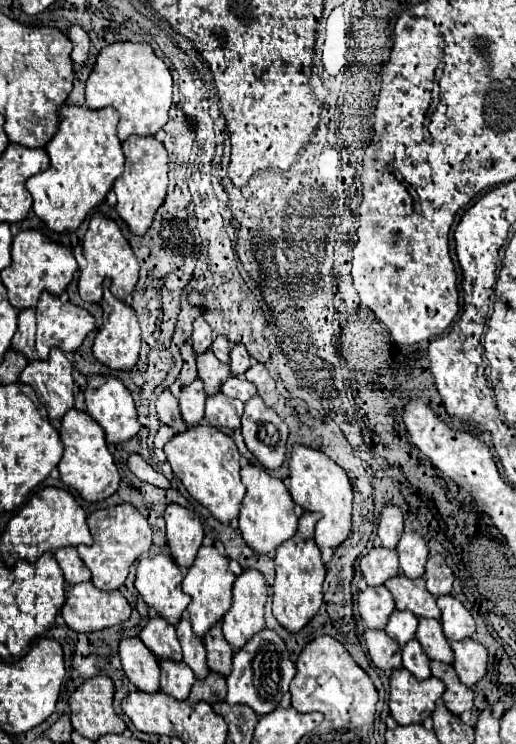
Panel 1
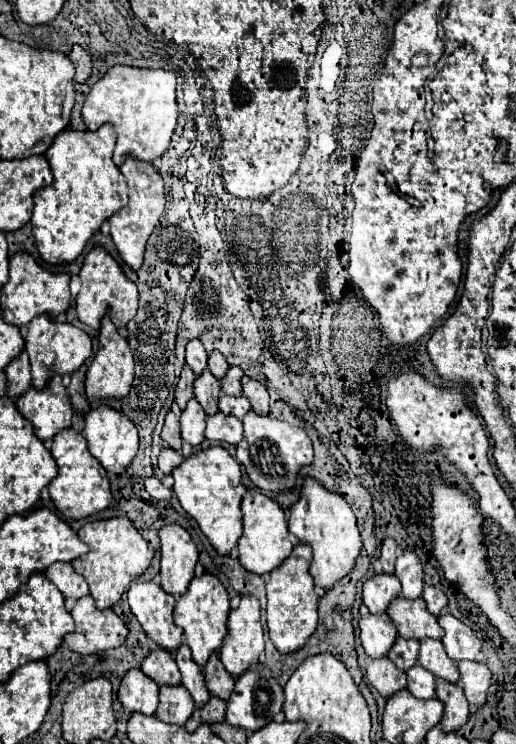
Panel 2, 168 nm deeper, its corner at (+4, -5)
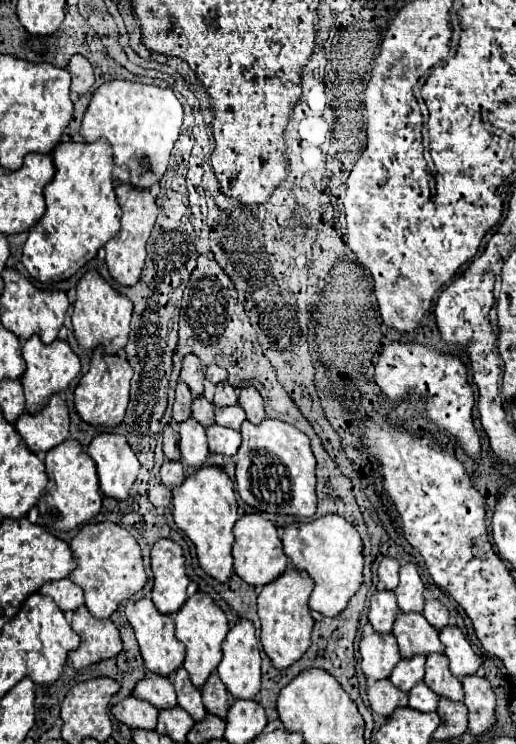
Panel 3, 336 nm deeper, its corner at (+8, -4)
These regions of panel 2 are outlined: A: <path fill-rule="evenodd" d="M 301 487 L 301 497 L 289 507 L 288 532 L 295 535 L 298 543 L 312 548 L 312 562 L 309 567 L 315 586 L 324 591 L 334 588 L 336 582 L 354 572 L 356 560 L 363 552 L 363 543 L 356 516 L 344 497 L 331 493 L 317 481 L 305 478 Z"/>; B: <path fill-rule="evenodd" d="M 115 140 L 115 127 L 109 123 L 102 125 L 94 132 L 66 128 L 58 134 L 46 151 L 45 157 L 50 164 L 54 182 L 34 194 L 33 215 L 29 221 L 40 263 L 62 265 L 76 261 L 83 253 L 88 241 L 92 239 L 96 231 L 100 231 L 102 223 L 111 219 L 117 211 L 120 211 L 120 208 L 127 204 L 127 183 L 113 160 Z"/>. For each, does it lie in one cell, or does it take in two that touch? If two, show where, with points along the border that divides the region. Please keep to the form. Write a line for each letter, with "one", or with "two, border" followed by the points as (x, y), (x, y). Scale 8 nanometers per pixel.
A: one
B: one

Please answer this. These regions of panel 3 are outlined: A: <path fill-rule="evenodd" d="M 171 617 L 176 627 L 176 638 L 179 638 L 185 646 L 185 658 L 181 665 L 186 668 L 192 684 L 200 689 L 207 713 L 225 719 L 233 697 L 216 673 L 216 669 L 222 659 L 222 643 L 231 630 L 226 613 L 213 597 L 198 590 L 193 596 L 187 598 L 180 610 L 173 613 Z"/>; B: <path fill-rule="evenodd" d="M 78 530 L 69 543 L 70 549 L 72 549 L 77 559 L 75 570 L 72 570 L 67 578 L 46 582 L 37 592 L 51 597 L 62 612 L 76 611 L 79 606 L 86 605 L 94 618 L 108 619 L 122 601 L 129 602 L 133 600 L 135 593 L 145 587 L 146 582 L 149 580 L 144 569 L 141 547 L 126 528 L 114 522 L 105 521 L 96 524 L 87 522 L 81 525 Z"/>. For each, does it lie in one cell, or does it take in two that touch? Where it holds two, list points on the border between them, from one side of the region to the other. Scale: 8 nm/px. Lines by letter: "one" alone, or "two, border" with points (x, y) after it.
A: two, border (215, 671), (203, 682), (200, 689)
B: two, border (67, 576), (83, 591), (85, 604)

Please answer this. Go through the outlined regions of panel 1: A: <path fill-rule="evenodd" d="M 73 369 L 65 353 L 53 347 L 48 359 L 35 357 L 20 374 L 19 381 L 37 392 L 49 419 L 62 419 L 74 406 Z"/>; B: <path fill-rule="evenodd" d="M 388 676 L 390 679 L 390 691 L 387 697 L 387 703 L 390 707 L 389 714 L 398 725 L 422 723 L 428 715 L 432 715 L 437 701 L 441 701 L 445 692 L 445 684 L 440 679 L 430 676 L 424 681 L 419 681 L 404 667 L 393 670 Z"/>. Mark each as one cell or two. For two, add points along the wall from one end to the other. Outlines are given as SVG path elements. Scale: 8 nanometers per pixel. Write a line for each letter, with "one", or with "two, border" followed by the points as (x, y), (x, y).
A: one
B: one

